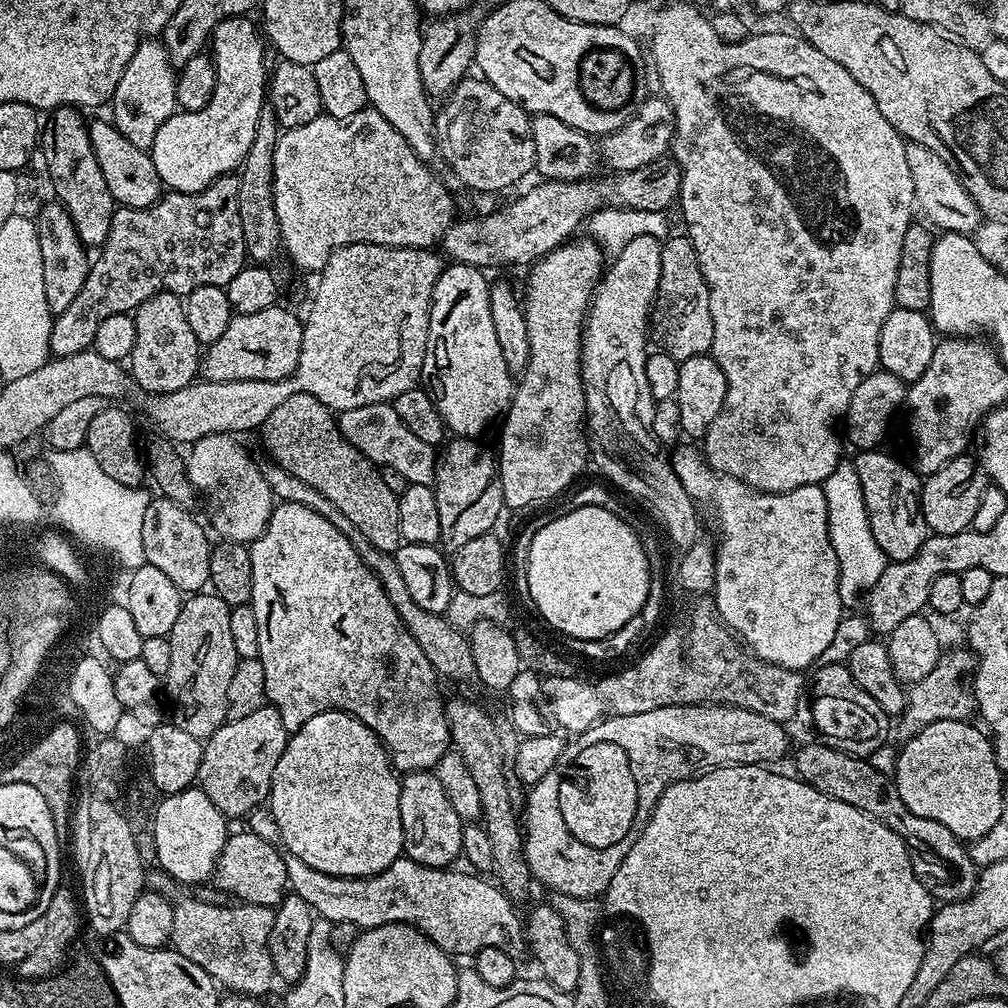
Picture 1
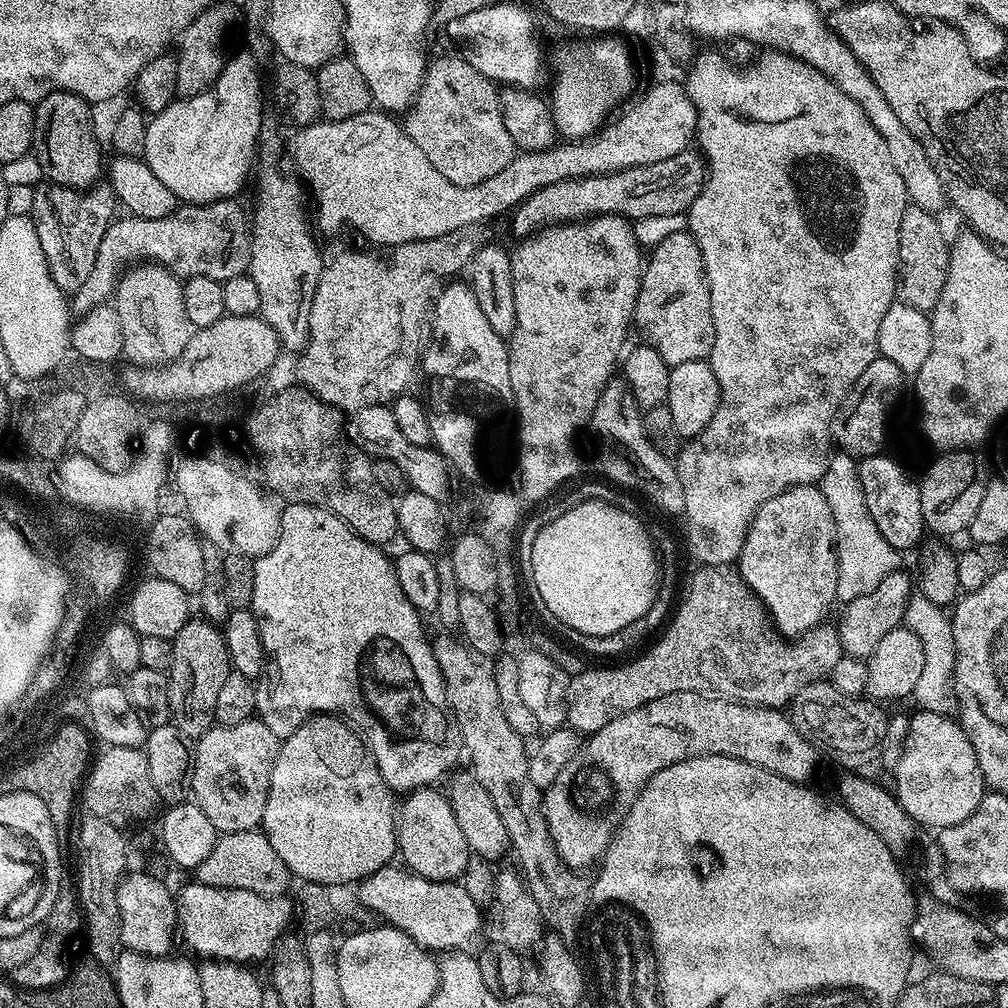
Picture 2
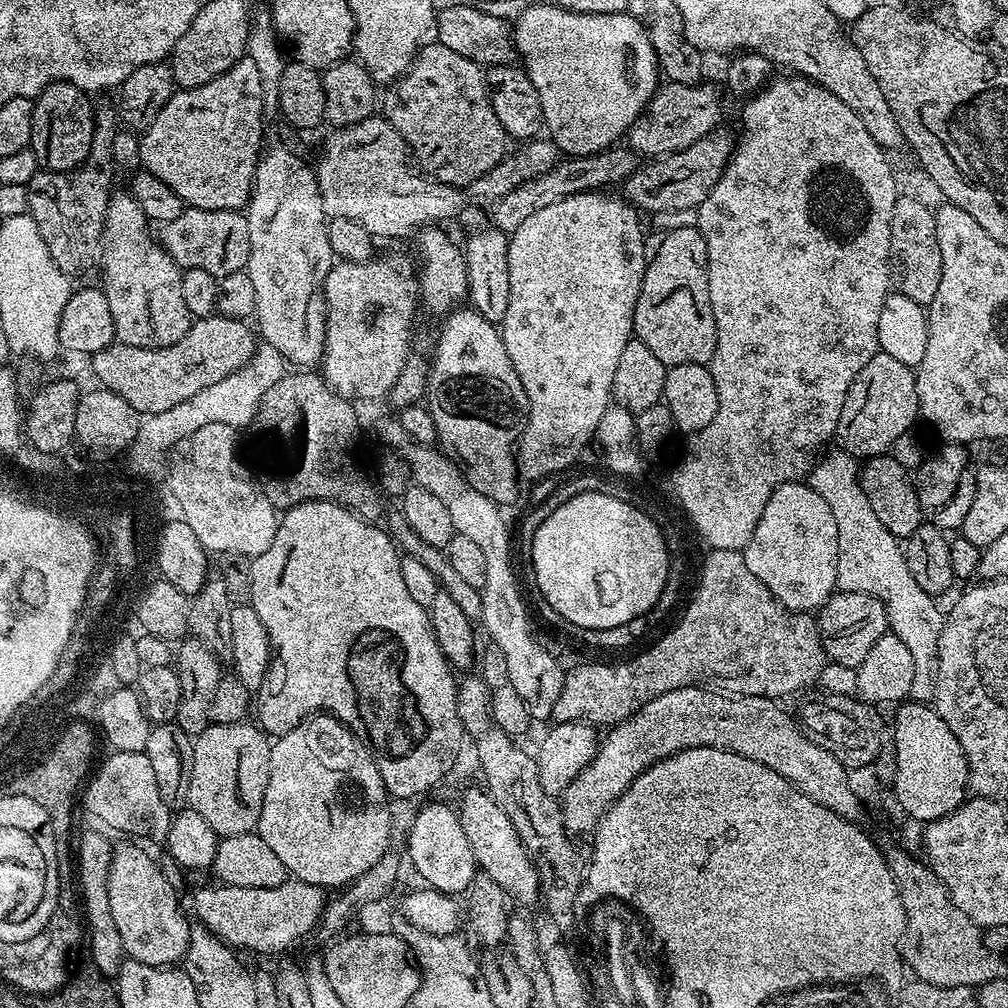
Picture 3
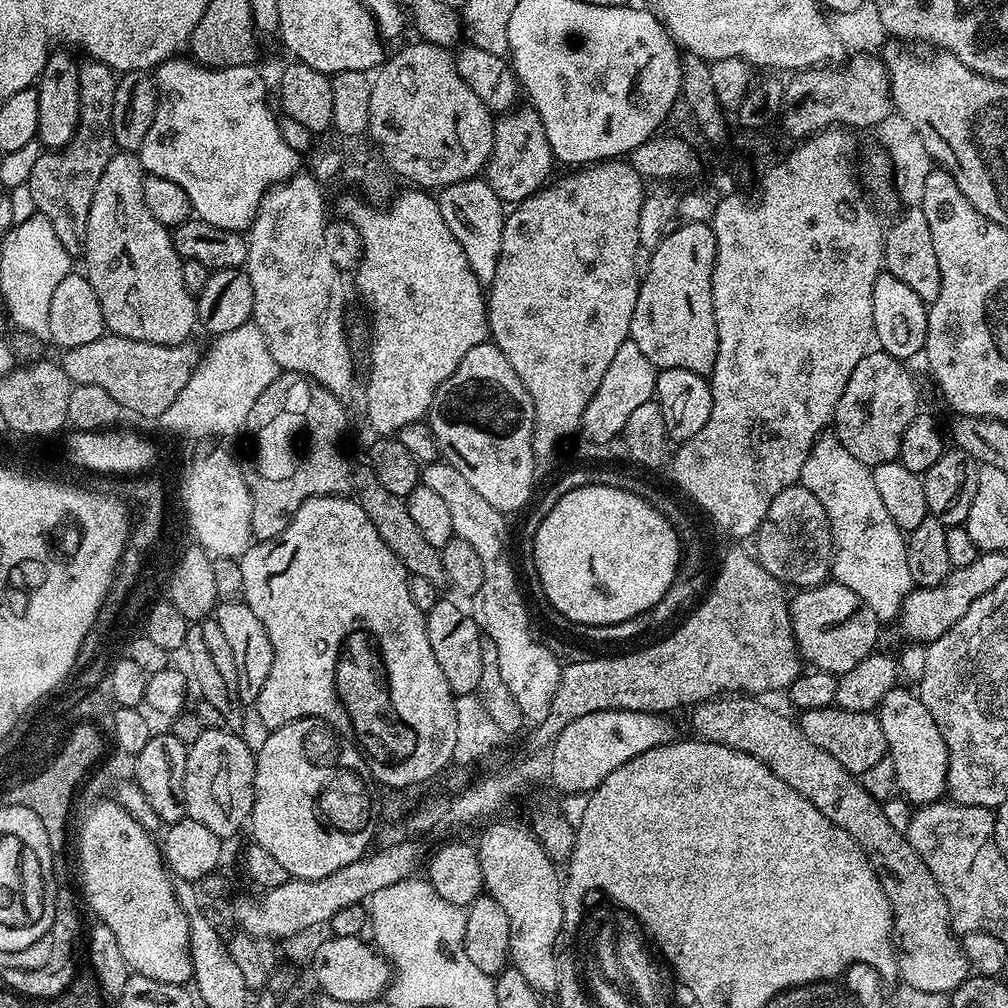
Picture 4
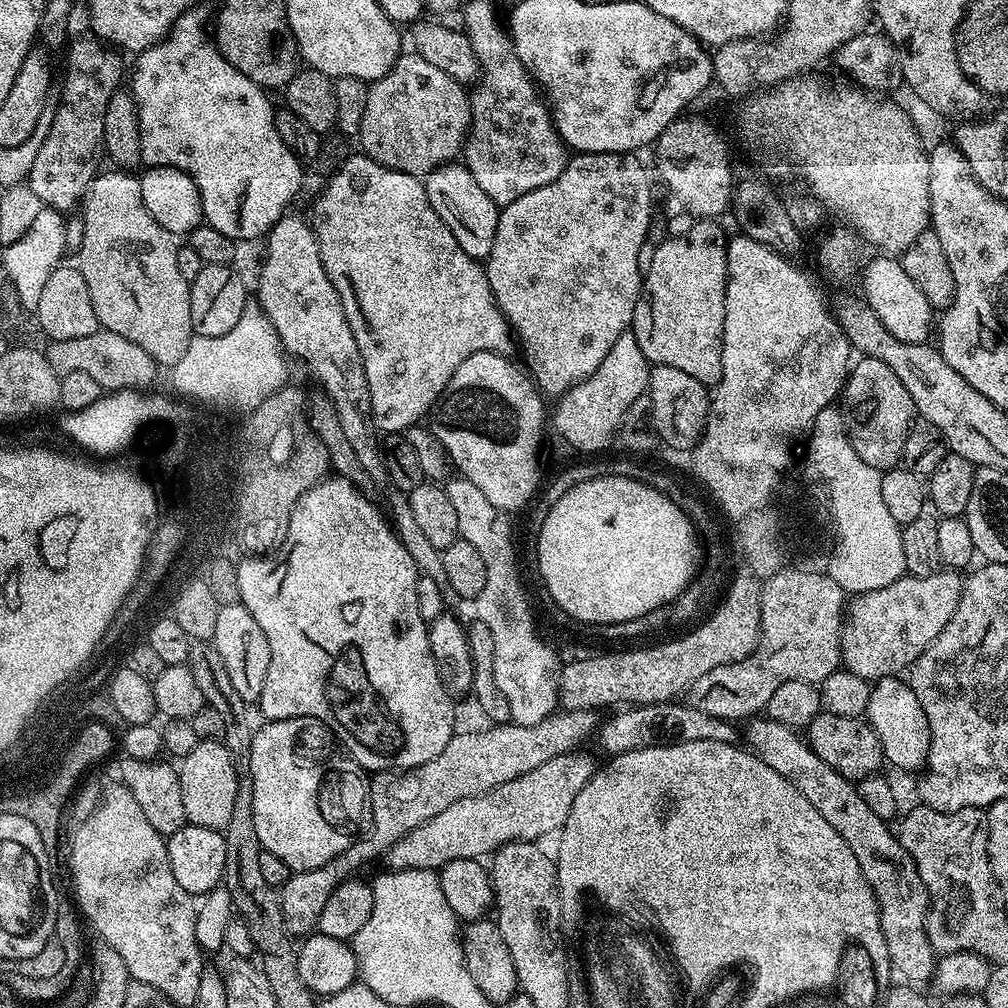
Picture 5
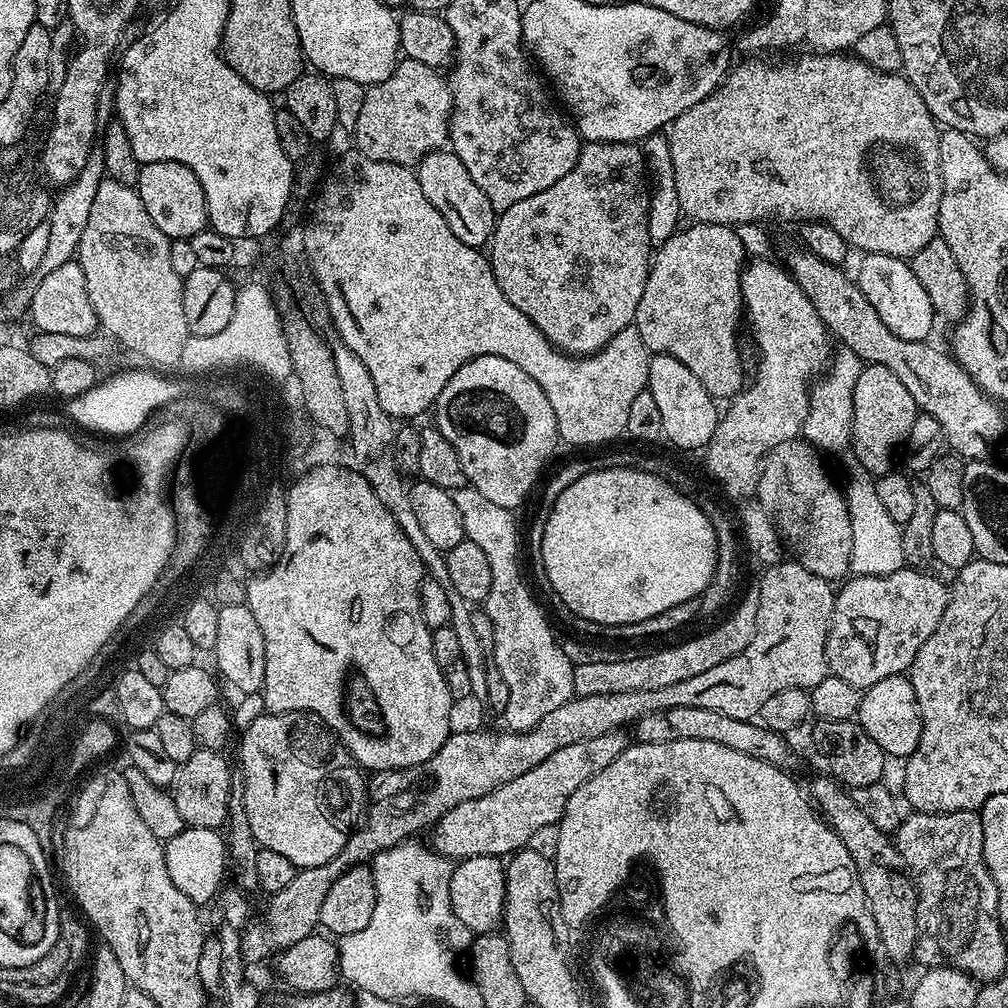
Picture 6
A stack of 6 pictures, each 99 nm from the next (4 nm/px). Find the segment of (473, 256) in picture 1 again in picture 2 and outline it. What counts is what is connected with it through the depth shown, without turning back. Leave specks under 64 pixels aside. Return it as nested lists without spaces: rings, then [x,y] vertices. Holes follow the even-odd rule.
[[[688,149],[649,166],[628,167],[606,175],[580,176],[551,183],[536,191],[516,207],[511,215],[515,239],[522,240],[539,230],[560,224],[577,223],[593,216],[621,216],[640,220],[648,216],[670,216],[685,213],[700,192],[706,166],[699,153]]]

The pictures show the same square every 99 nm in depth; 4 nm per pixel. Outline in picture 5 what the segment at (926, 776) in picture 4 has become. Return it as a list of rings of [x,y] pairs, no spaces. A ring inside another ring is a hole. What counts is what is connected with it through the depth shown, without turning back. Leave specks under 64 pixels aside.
[[[887,676],[872,684],[866,719],[872,725],[878,742],[882,742],[885,761],[904,772],[919,773],[927,765],[930,754],[930,722],[926,722],[926,710],[918,702],[911,683],[900,676]]]

